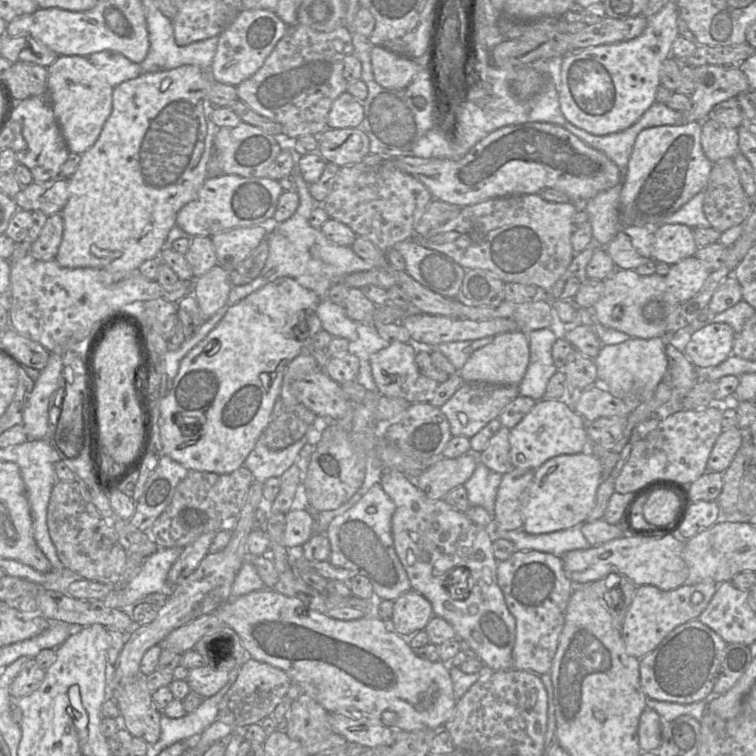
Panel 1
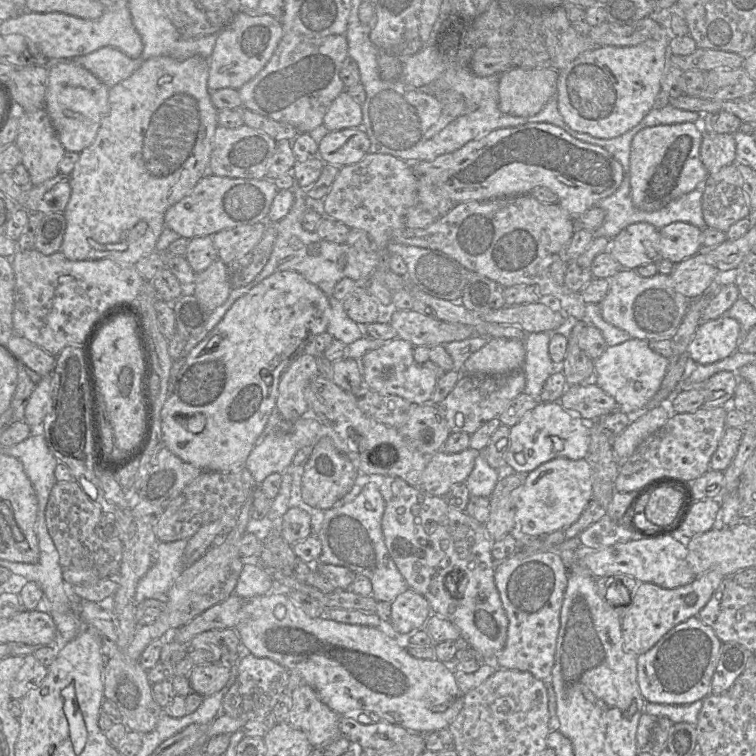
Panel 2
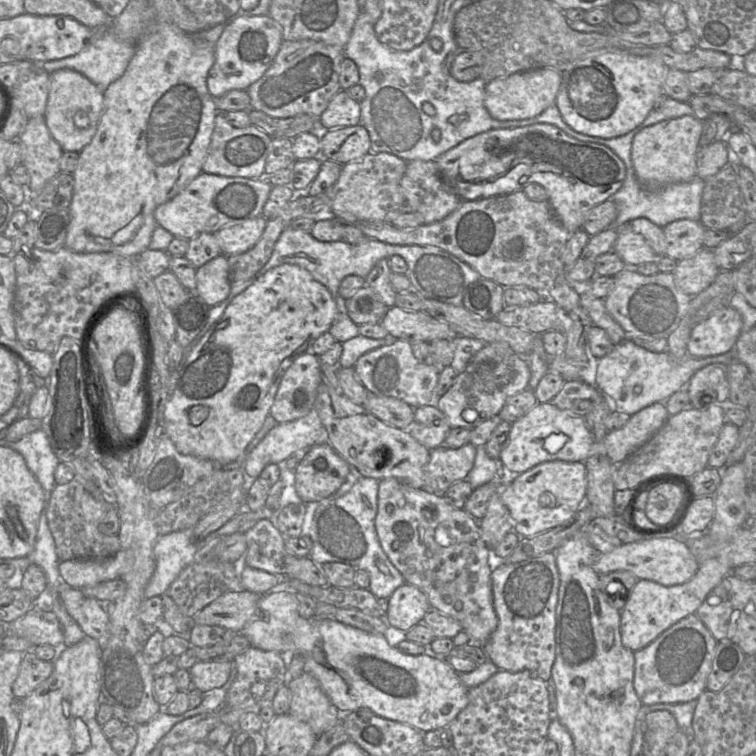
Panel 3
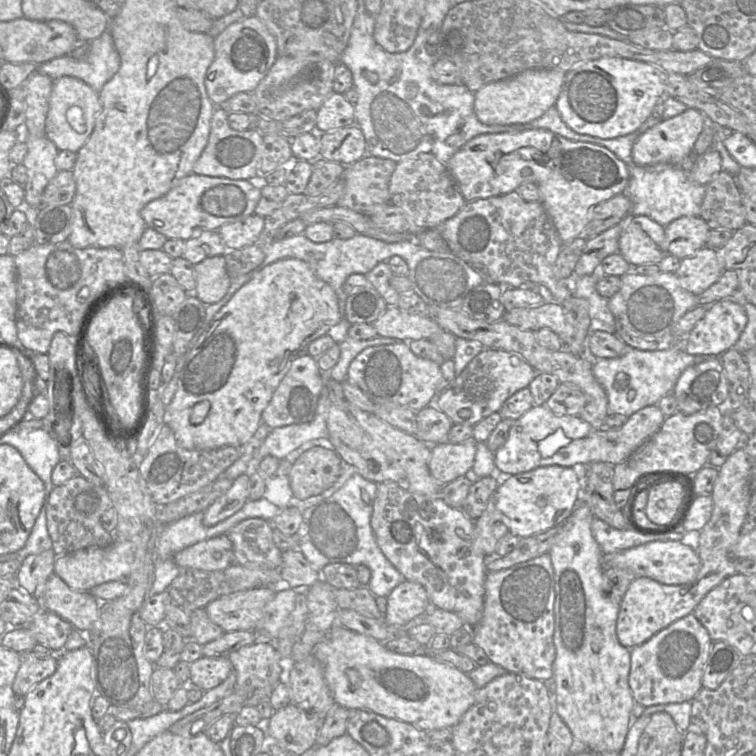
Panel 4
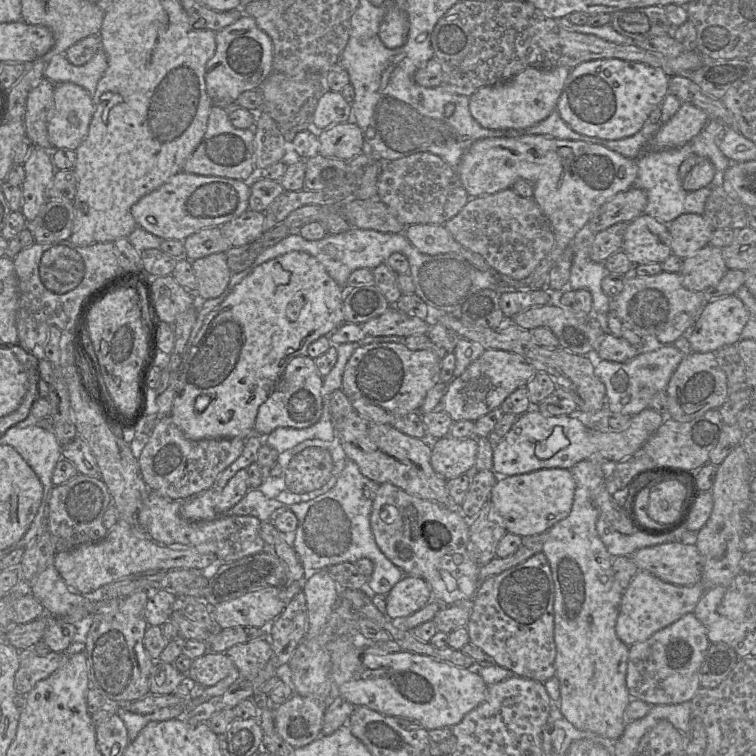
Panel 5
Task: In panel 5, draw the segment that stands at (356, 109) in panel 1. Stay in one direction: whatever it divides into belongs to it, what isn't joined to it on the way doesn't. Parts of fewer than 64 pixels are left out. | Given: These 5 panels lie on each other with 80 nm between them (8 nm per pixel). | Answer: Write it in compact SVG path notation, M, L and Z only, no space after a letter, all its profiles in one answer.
M326 90L318 100L313 123L324 130L334 124L347 122L351 112L351 104L346 102L340 92Z

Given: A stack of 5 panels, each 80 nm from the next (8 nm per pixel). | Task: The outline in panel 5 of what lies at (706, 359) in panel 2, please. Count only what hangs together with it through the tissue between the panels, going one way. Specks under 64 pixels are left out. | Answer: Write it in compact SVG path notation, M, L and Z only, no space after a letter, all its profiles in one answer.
M736 295L712 299L688 331L691 350L716 353L723 346L737 345L748 319L749 311Z

